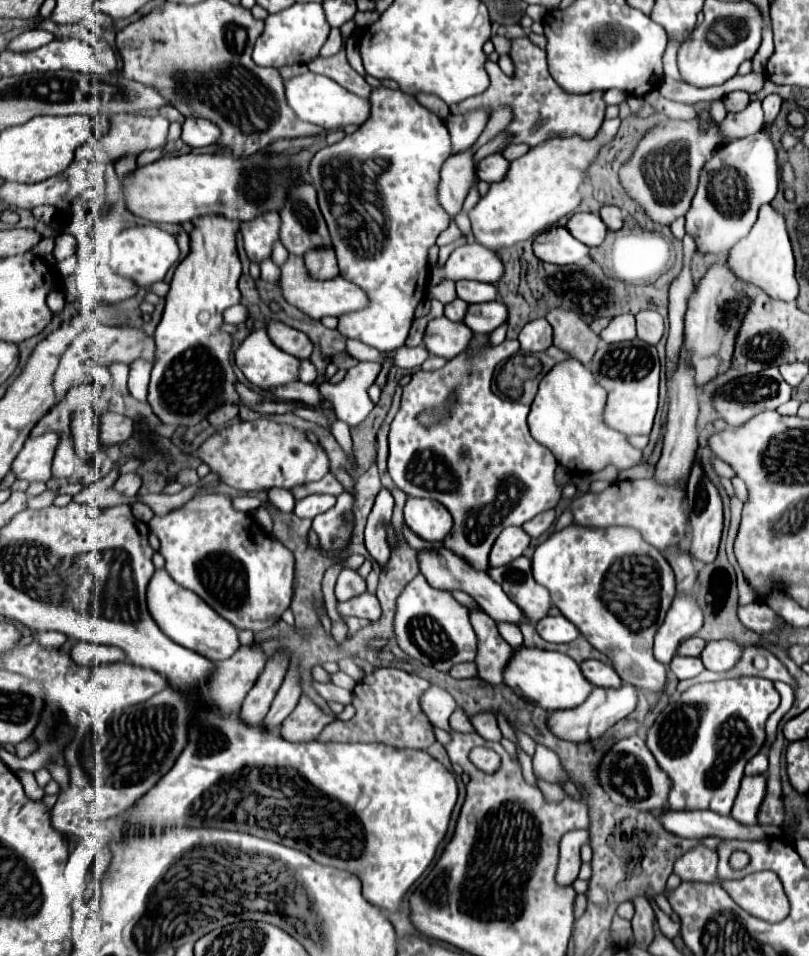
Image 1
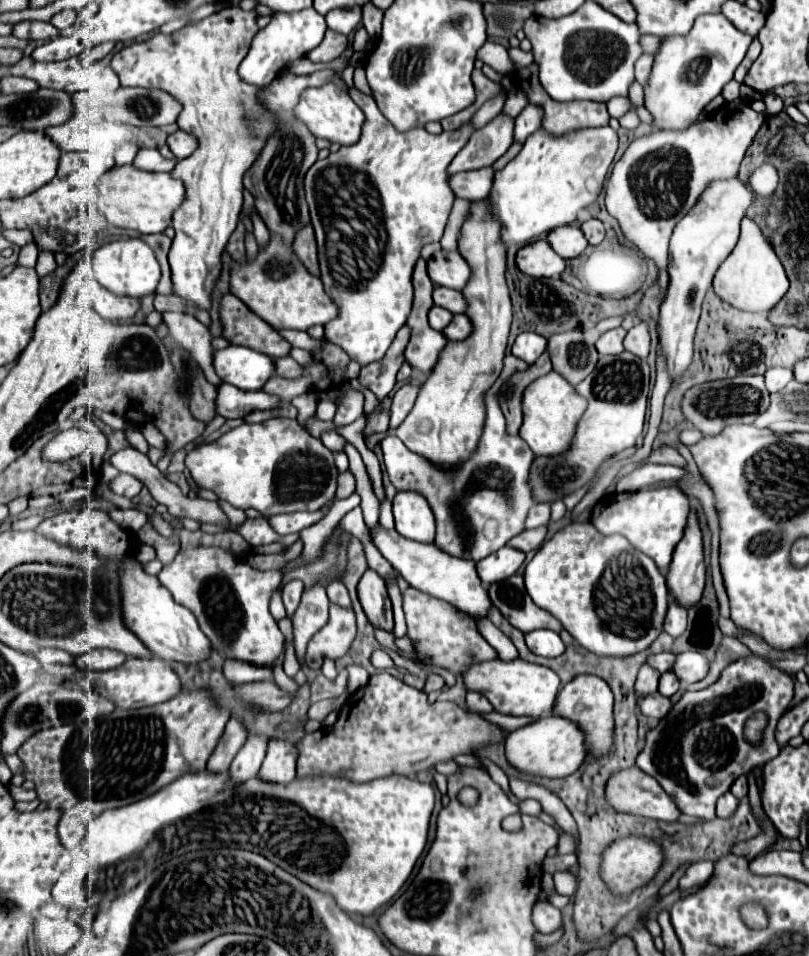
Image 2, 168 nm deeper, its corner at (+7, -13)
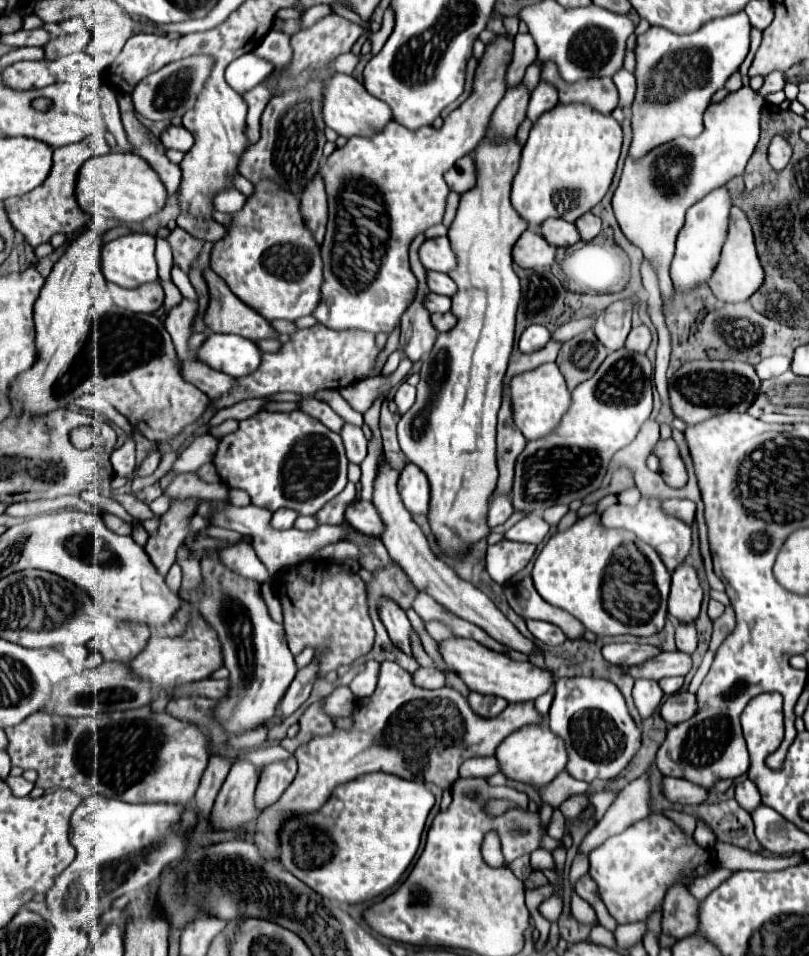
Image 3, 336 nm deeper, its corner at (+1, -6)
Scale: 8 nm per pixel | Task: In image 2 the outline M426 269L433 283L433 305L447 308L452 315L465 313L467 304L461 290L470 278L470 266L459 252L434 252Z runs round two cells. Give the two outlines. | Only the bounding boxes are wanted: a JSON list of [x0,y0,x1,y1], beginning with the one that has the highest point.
[[427,250,470,291],[433,285,466,315]]

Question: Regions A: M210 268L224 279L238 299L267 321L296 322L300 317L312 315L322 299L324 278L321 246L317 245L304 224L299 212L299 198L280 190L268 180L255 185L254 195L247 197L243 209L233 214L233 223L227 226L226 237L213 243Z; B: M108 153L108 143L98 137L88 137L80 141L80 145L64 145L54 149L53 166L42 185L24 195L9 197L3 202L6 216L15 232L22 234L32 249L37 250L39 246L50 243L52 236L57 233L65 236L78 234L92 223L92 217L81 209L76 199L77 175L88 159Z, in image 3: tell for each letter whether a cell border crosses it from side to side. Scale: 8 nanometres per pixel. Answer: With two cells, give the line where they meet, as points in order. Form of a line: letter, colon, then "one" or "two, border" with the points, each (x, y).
A: one
B: one

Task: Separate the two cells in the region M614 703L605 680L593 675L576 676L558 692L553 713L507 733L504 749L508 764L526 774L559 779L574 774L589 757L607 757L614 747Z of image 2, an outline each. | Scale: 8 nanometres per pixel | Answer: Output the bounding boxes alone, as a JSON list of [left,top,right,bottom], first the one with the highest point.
[[553,675,614,757],[504,713,587,778]]

